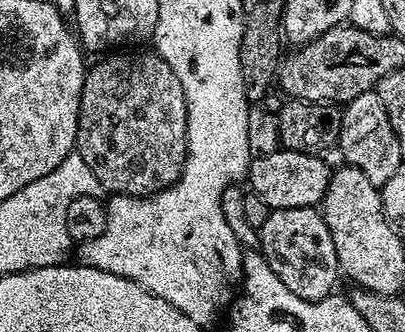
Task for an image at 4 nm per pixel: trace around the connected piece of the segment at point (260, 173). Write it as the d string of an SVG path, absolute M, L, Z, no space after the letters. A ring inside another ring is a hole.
M277 150L267 156L255 155L250 161L248 181L252 192L263 199L271 210L276 208L312 208L321 205L332 175L321 155L313 152Z

